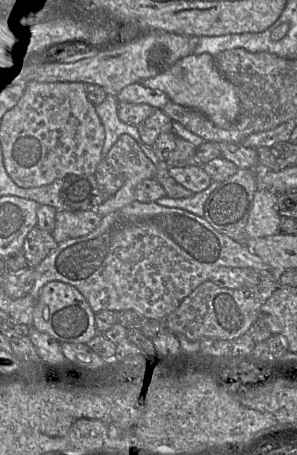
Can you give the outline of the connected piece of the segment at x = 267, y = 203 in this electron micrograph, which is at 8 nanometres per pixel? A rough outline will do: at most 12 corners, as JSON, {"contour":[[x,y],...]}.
{"contour":[[257,189],[248,238],[281,233],[277,193]]}

